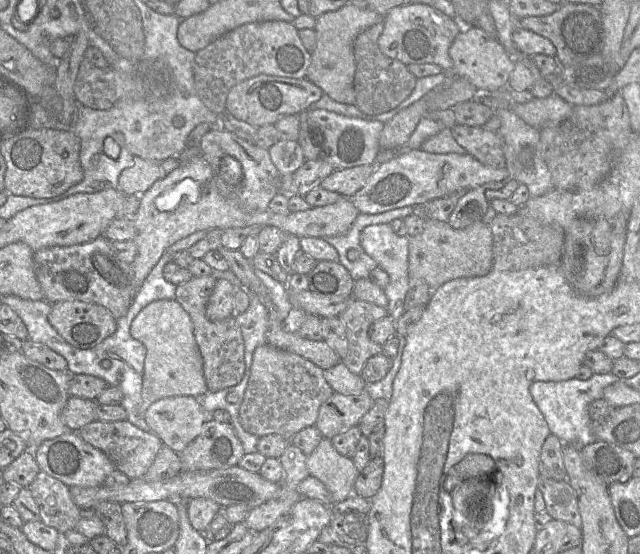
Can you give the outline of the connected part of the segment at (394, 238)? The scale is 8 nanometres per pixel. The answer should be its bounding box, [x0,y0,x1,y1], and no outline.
[360,223,410,310]

